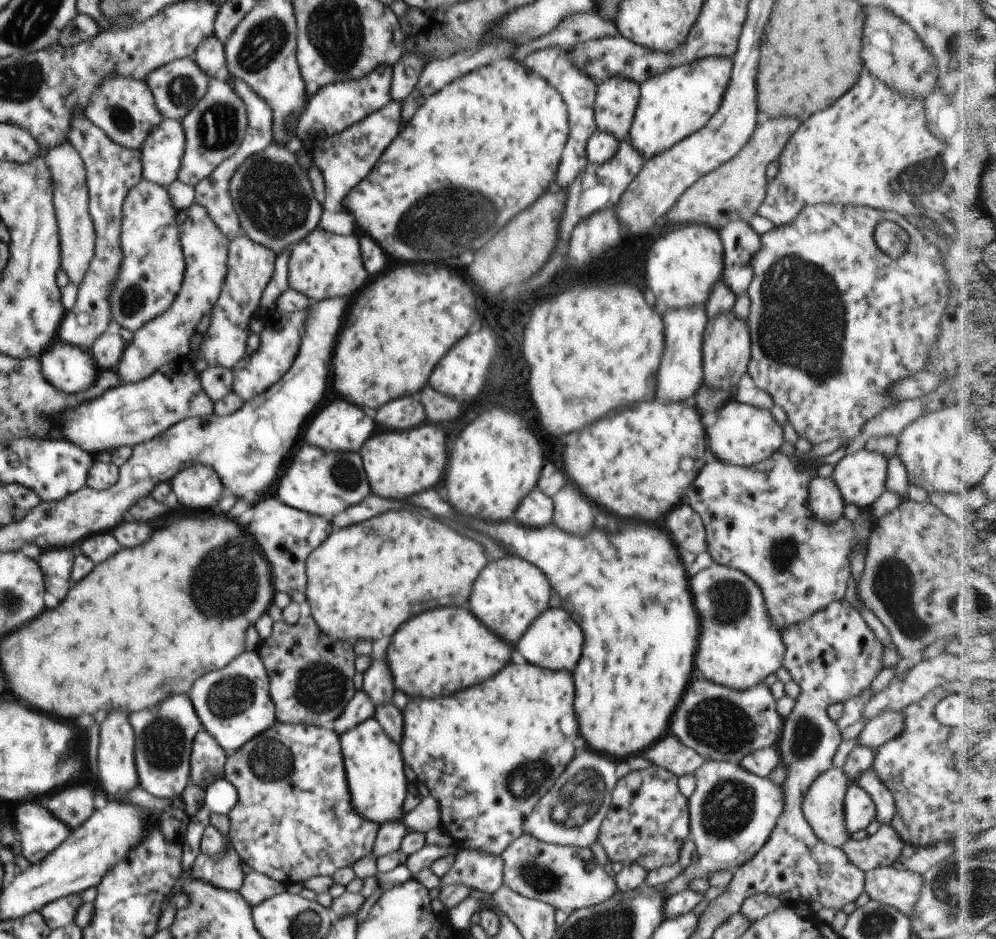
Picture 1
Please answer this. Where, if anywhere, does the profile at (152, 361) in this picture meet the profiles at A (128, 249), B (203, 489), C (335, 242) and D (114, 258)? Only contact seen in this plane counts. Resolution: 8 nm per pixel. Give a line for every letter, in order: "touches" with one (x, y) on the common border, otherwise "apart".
A: touches (175, 295)
B: apart
C: apart
D: apart

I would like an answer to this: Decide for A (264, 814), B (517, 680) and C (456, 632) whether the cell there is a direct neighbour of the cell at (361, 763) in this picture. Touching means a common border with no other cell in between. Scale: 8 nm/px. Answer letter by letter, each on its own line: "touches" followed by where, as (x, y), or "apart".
A: touches (348, 789)
B: touches (402, 754)
C: apart

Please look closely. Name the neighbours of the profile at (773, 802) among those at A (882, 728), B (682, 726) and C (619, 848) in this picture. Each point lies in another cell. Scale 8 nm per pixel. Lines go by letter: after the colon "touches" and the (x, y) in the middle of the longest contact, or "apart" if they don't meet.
A: apart
B: touches (723, 760)
C: touches (689, 817)

